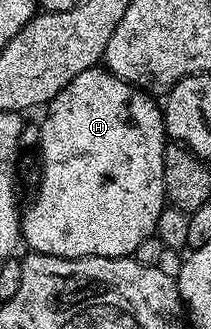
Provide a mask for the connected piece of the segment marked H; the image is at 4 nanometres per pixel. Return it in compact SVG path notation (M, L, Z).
M96 65L77 73L57 97L46 104L47 116L39 131L43 150L43 180L31 208L21 215L21 239L36 255L77 257L134 256L137 245L155 234L155 226L165 206L163 193L163 113L148 92L131 86L121 77Z

